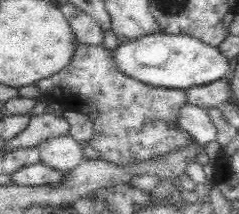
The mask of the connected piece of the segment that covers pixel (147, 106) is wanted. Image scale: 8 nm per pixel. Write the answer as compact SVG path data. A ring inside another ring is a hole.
M78 42L71 63L63 71L40 79L34 85L40 89L41 95L50 104L89 116L94 130L92 138L88 142L99 152L101 160L121 165L134 164L156 158L174 149L184 148L188 143L193 142L194 138L185 130L170 127L173 122L177 123L179 111L186 103L184 90L170 90L166 87L141 83L115 69L112 55L113 51L105 49L105 47L89 47L85 43Z

